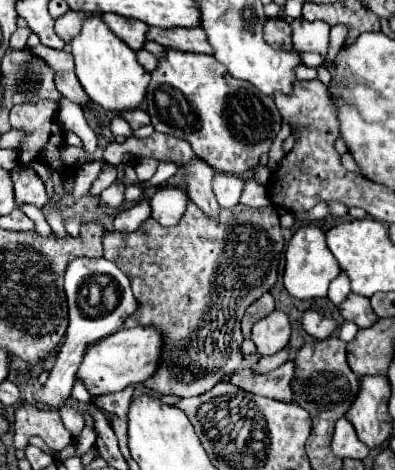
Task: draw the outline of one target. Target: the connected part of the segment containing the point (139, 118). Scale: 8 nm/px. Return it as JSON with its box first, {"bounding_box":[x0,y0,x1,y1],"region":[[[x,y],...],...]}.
{"bounding_box":[120,110,150,130],"region":[[[126,110],[124,114],[120,114],[130,126],[132,126],[132,130],[138,130],[138,128],[142,128],[142,126],[146,126],[146,124],[150,124],[150,118],[148,118],[148,114],[144,112],[144,110]]]}

